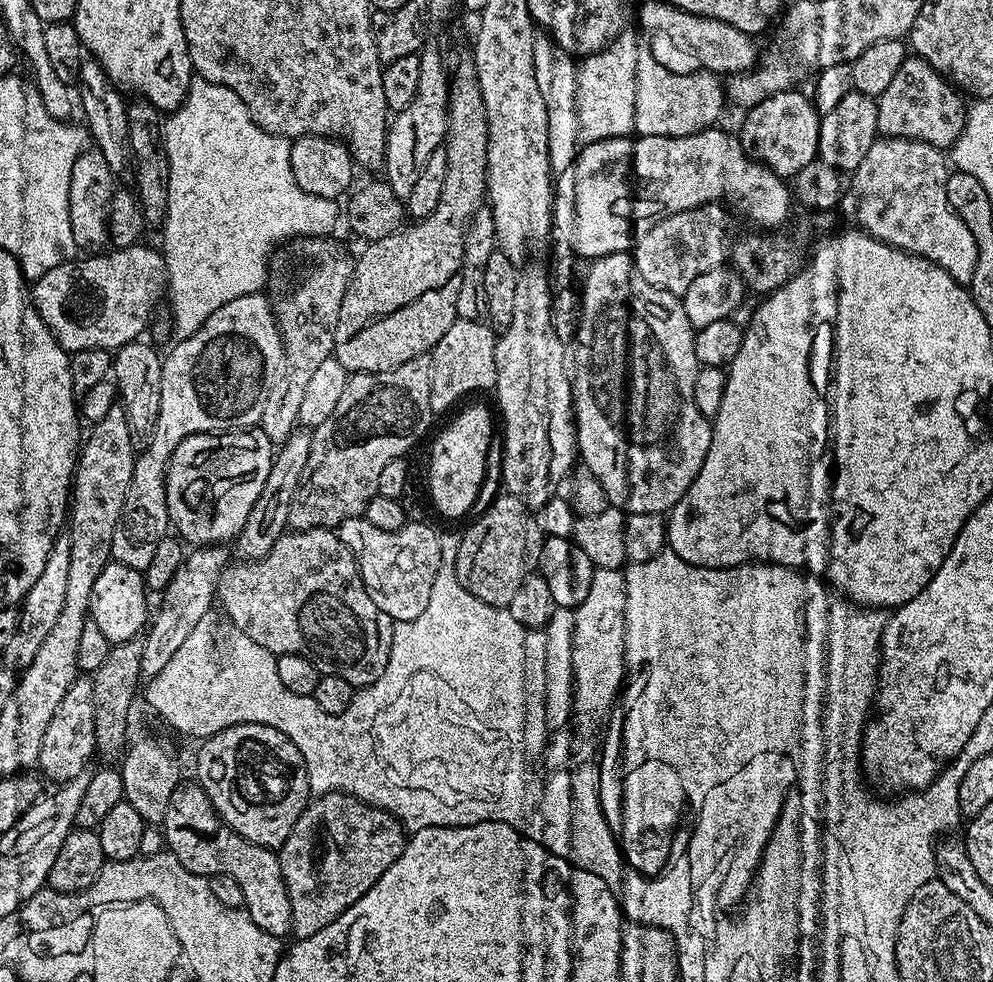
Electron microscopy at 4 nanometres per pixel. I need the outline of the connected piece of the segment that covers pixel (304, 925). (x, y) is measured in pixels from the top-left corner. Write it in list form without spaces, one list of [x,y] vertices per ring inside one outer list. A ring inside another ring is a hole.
[[[345,792],[316,796],[278,850],[282,878],[290,894],[291,935],[296,940],[310,938],[322,926],[330,926],[386,874],[405,843],[404,825],[383,808],[373,808]]]

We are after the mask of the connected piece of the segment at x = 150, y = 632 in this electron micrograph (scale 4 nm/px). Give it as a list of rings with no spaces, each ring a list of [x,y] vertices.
[[[205,545],[193,549],[171,579],[170,586],[161,593],[162,607],[153,615],[143,639],[141,672],[145,679],[152,679],[162,672],[174,652],[186,642],[187,635],[198,626],[202,618],[211,613],[215,603],[217,583],[232,555],[225,545]]]

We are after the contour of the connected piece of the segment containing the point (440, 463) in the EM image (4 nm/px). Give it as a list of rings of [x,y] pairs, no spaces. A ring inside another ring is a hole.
[[[480,404],[469,408],[461,407],[456,417],[436,436],[432,446],[432,457],[428,460],[428,492],[432,495],[432,504],[444,516],[456,520],[464,516],[476,504],[480,496],[480,487],[484,484],[484,471],[488,468],[488,447],[492,444],[492,416]]]

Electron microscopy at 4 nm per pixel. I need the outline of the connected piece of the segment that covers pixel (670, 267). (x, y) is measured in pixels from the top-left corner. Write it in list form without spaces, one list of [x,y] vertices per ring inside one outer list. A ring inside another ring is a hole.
[[[720,202],[703,204],[694,210],[670,214],[670,218],[662,218],[654,230],[646,230],[634,249],[636,269],[642,278],[662,290],[682,294],[694,278],[723,265],[729,259],[737,235],[727,211],[731,212]]]

